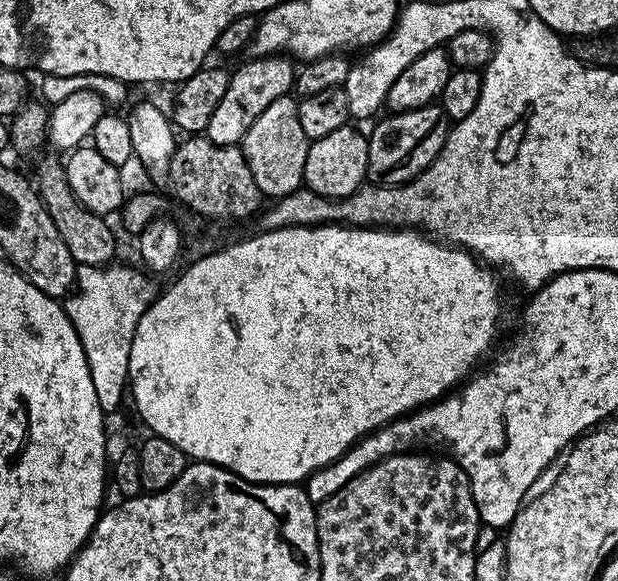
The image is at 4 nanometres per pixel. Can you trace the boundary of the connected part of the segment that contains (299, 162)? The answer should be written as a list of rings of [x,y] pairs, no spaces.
[[[291,96],[273,100],[273,104],[269,104],[257,120],[253,120],[241,143],[249,172],[253,172],[253,180],[257,180],[260,195],[267,197],[268,194],[268,199],[274,200],[300,189],[304,185],[305,156],[310,147],[311,142],[301,128],[298,101]]]

